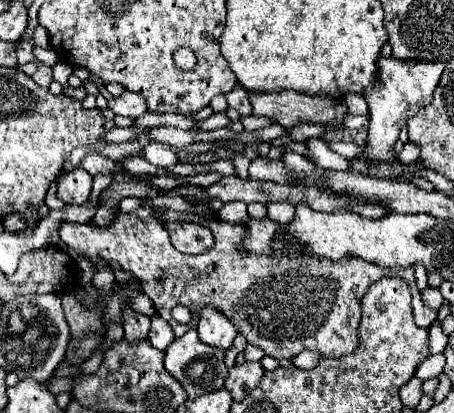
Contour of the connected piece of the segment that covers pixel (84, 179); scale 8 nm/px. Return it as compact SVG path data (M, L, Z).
M84 169L64 173L58 183L58 199L62 199L68 205L86 203L90 191L92 191L92 175L86 173Z

